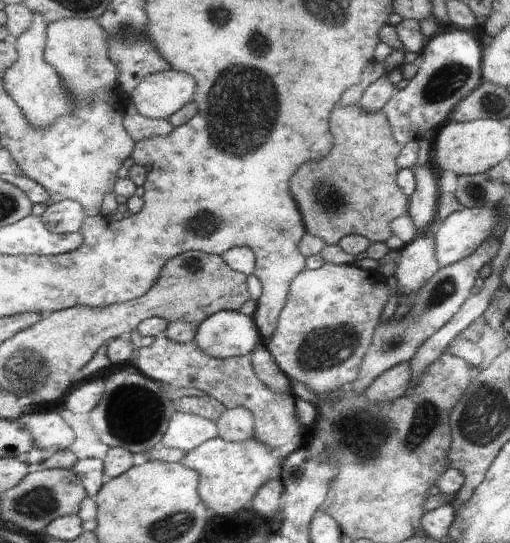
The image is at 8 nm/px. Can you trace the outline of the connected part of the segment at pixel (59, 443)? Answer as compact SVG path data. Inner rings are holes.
M32 410L23 428L31 434L34 446L42 450L66 450L75 439L73 428L55 411Z

